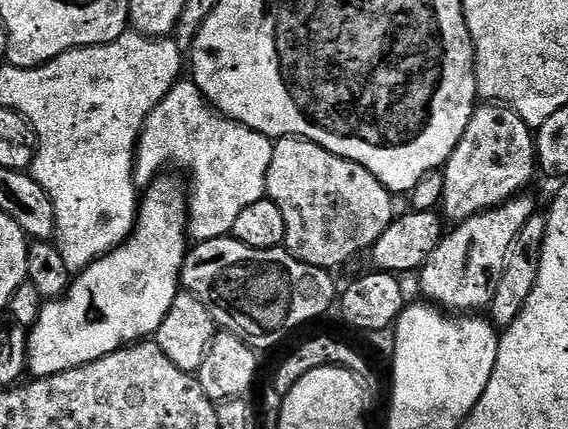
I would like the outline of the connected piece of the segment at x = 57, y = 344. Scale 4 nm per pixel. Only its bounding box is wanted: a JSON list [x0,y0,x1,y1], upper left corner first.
[28,176,190,379]

